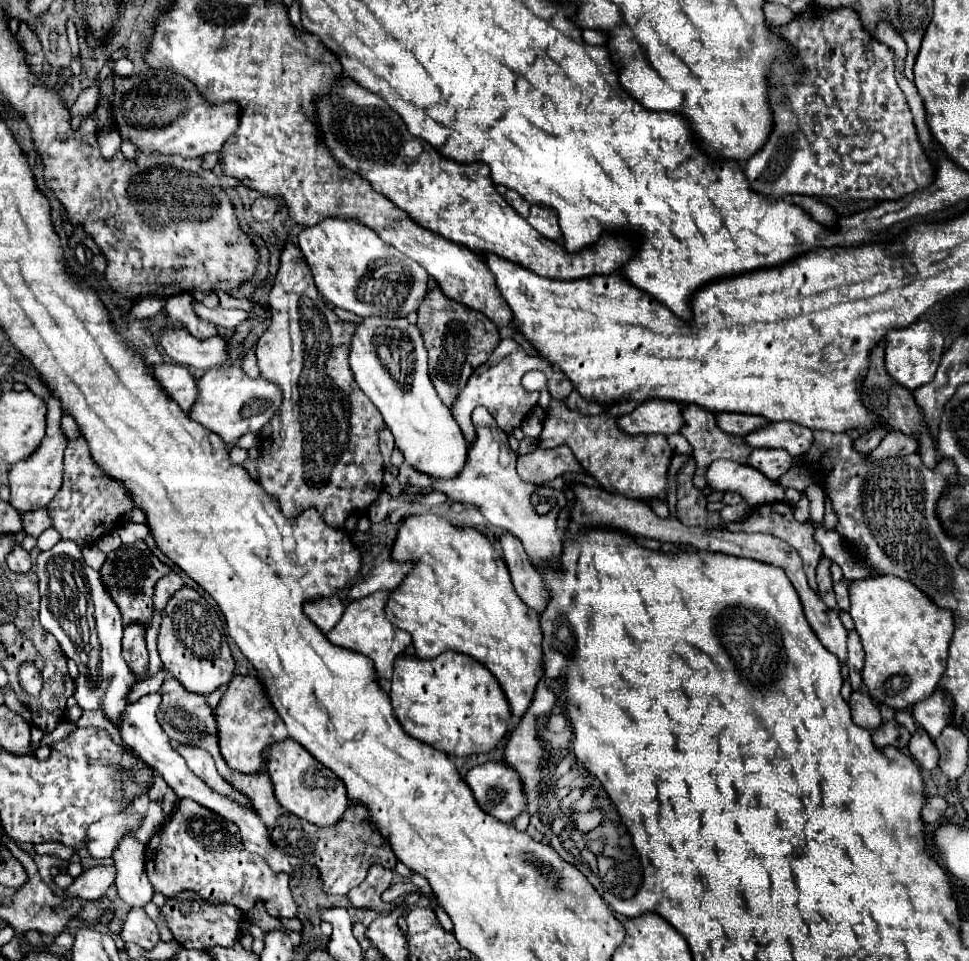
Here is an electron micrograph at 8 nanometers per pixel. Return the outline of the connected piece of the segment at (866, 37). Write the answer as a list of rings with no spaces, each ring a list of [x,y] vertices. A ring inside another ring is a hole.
[[[811,5],[805,13],[801,13],[795,21],[789,25],[777,27],[775,29],[779,35],[783,35],[795,49],[797,49],[797,59],[793,65],[773,65],[769,85],[771,85],[771,109],[775,117],[775,129],[765,143],[765,147],[755,153],[743,167],[745,177],[749,179],[749,185],[755,193],[765,195],[765,197],[789,197],[789,195],[827,195],[827,197],[839,197],[839,199],[881,199],[881,201],[893,201],[899,199],[915,189],[925,189],[931,185],[935,179],[935,167],[927,159],[927,155],[921,149],[921,143],[917,139],[917,131],[913,125],[911,109],[907,105],[905,93],[899,89],[893,73],[893,51],[885,45],[881,45],[875,37],[871,37],[863,27],[859,17],[851,9],[821,9],[819,5]]]

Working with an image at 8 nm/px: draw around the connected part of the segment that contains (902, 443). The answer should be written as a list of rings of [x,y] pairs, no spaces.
[[[889,431],[883,437],[881,445],[867,455],[867,459],[875,461],[875,459],[887,459],[887,457],[893,457],[893,455],[901,457],[901,455],[909,455],[909,453],[915,453],[915,451],[917,451],[917,441],[913,437],[907,437],[899,431]]]

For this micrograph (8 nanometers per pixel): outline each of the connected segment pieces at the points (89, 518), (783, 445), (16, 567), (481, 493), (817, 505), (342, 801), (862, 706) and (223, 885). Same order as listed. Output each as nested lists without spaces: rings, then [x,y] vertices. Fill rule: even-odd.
[[[83,435],[67,443],[65,449],[65,479],[61,491],[53,497],[53,501],[47,505],[49,517],[53,527],[61,533],[63,541],[73,541],[77,547],[91,545],[97,541],[103,533],[113,531],[119,521],[135,509],[133,497],[125,493],[119,481],[109,477],[91,457],[89,445]],[[99,529],[101,531],[95,531]]]
[[[769,423],[765,425],[765,429],[749,433],[745,441],[751,447],[773,447],[773,449],[785,449],[791,455],[803,455],[811,449],[815,437],[811,429],[805,429],[803,425],[797,423]]]
[[[15,545],[13,553],[7,557],[7,565],[9,565],[9,569],[11,569],[13,573],[23,575],[23,573],[29,573],[29,571],[31,571],[33,561],[31,561],[31,557],[29,557],[27,551],[23,551],[19,545]]]
[[[477,407],[473,411],[473,425],[477,431],[477,439],[469,443],[465,467],[461,469],[457,477],[451,477],[451,479],[433,477],[431,479],[433,487],[435,491],[449,495],[453,501],[477,505],[491,525],[519,537],[531,563],[535,567],[541,567],[545,559],[555,559],[561,553],[561,533],[555,525],[557,509],[553,509],[547,515],[535,513],[533,503],[531,503],[531,493],[535,491],[537,485],[527,483],[517,475],[517,469],[515,469],[517,453],[513,453],[507,441],[507,433],[501,431],[497,421],[485,407]]]
[[[811,487],[805,491],[805,495],[811,499],[811,521],[819,523],[825,511],[825,497],[823,497],[823,489],[821,487]]]
[[[285,739],[277,745],[273,745],[265,753],[265,757],[267,757],[267,771],[273,779],[275,797],[289,813],[293,813],[313,825],[319,825],[319,827],[329,827],[343,819],[343,813],[351,805],[345,783],[335,773],[327,771],[323,775],[325,767],[321,763],[317,763],[317,759],[301,743]]]
[[[853,691],[851,699],[849,699],[849,707],[851,707],[851,719],[853,719],[855,725],[859,725],[863,729],[869,729],[869,731],[873,731],[881,725],[879,709],[867,693]]]
[[[181,799],[175,805],[175,811],[163,821],[157,835],[153,835],[149,839],[147,851],[145,851],[145,871],[147,871],[147,877],[153,885],[153,889],[161,891],[165,897],[173,897],[185,889],[193,889],[201,897],[207,897],[209,901],[229,903],[241,911],[249,911],[255,905],[255,901],[263,901],[267,911],[273,917],[289,917],[291,919],[297,915],[297,905],[289,891],[287,873],[273,871],[261,855],[249,853],[241,845],[237,827],[233,823],[221,819],[221,829],[219,829],[219,821],[215,821],[215,813],[197,805],[193,799]]]

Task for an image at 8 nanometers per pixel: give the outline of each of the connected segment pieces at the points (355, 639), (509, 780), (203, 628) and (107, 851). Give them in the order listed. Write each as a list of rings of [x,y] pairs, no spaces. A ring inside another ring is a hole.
[[[377,591],[369,597],[351,601],[345,607],[341,621],[325,637],[333,645],[343,645],[345,649],[351,649],[351,651],[357,651],[357,653],[363,653],[365,657],[369,657],[375,663],[375,679],[381,683],[383,689],[389,689],[387,685],[391,685],[393,663],[399,657],[399,653],[403,653],[403,645],[399,645],[395,641],[395,629],[393,629],[391,621],[385,617],[385,603],[387,603],[385,591]],[[383,681],[389,681],[389,683],[383,685]]]
[[[485,763],[465,775],[477,805],[499,821],[513,821],[525,809],[521,779],[503,763]]]
[[[191,587],[179,589],[163,609],[157,647],[167,673],[181,681],[191,693],[209,695],[233,679],[235,661],[223,633],[221,617],[215,607]]]
[[[121,813],[103,817],[97,823],[89,825],[87,829],[87,851],[91,859],[107,859],[111,857],[113,849],[117,847],[117,841],[125,835],[127,829],[137,827],[139,817],[135,813],[129,813],[129,817],[121,817]]]

